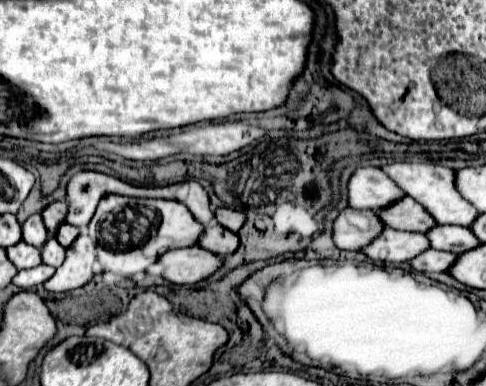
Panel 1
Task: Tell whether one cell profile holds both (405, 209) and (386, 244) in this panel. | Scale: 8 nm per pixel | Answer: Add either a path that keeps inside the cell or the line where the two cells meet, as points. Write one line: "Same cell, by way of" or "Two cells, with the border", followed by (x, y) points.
Two cells, with the border (384, 227), (406, 232), (410, 231), (425, 234)

